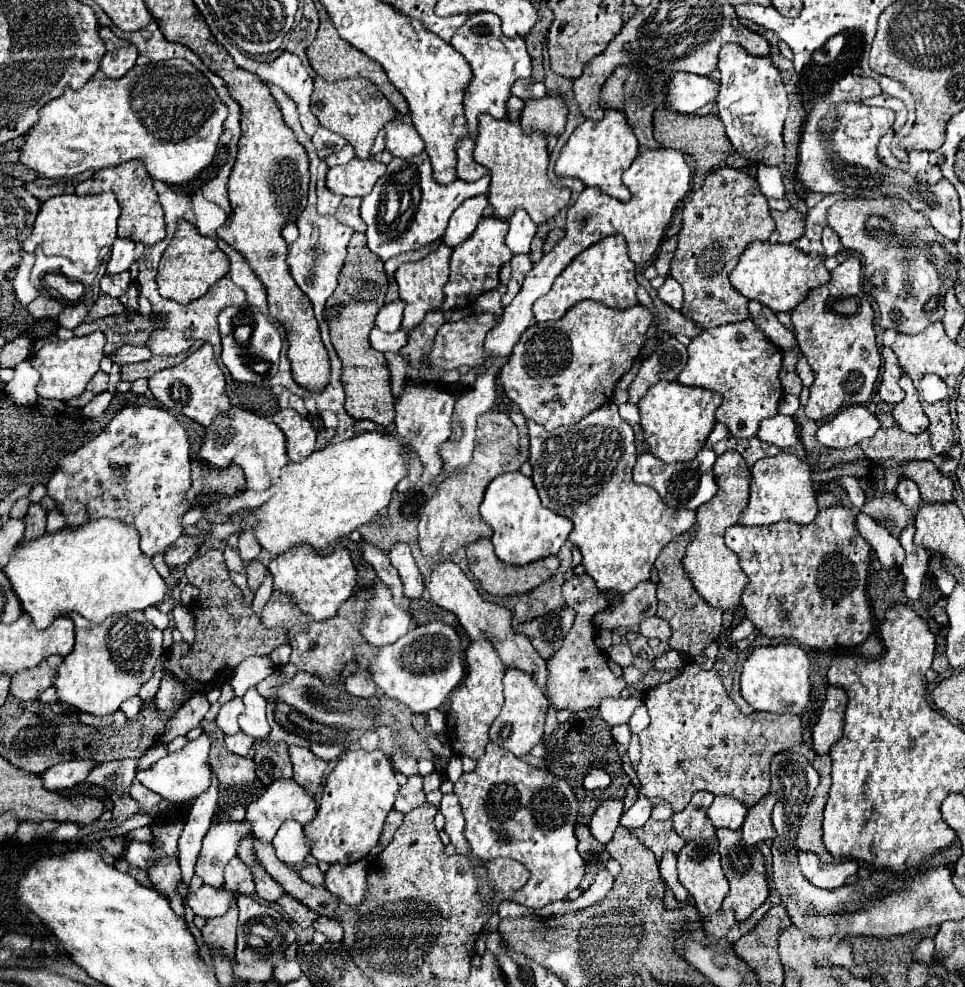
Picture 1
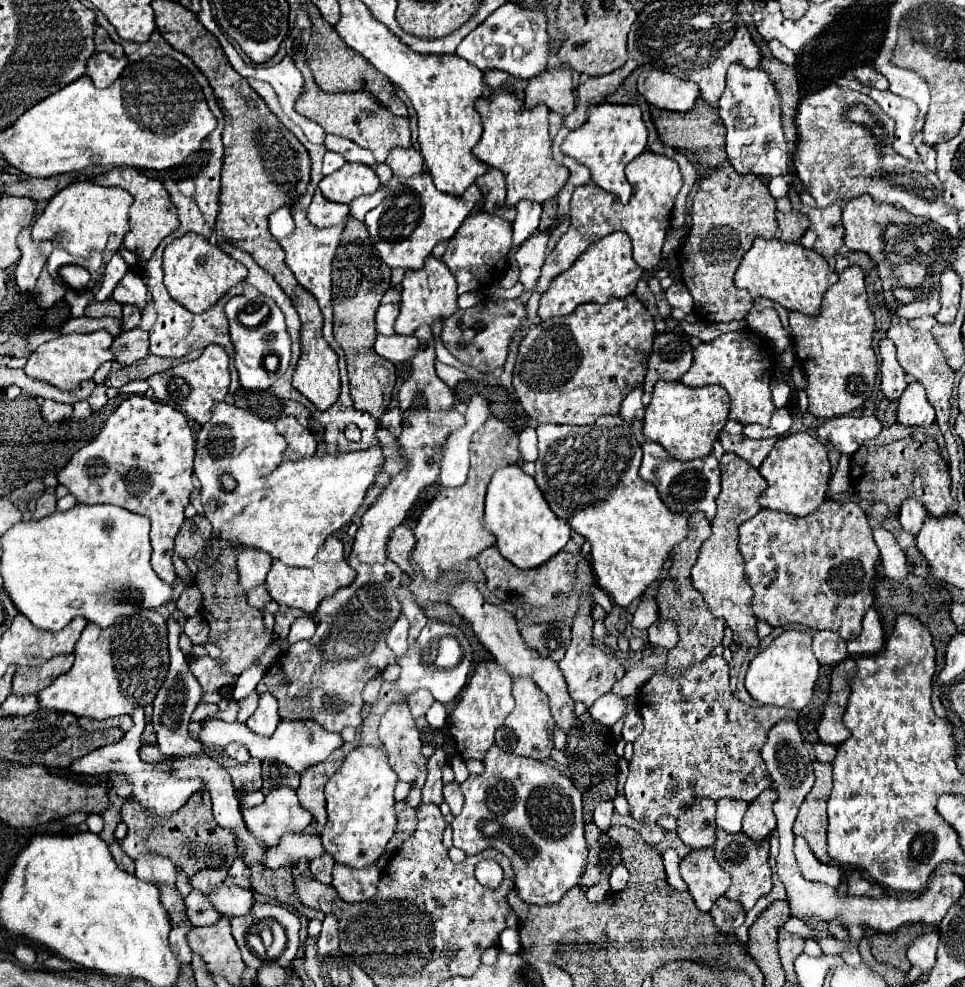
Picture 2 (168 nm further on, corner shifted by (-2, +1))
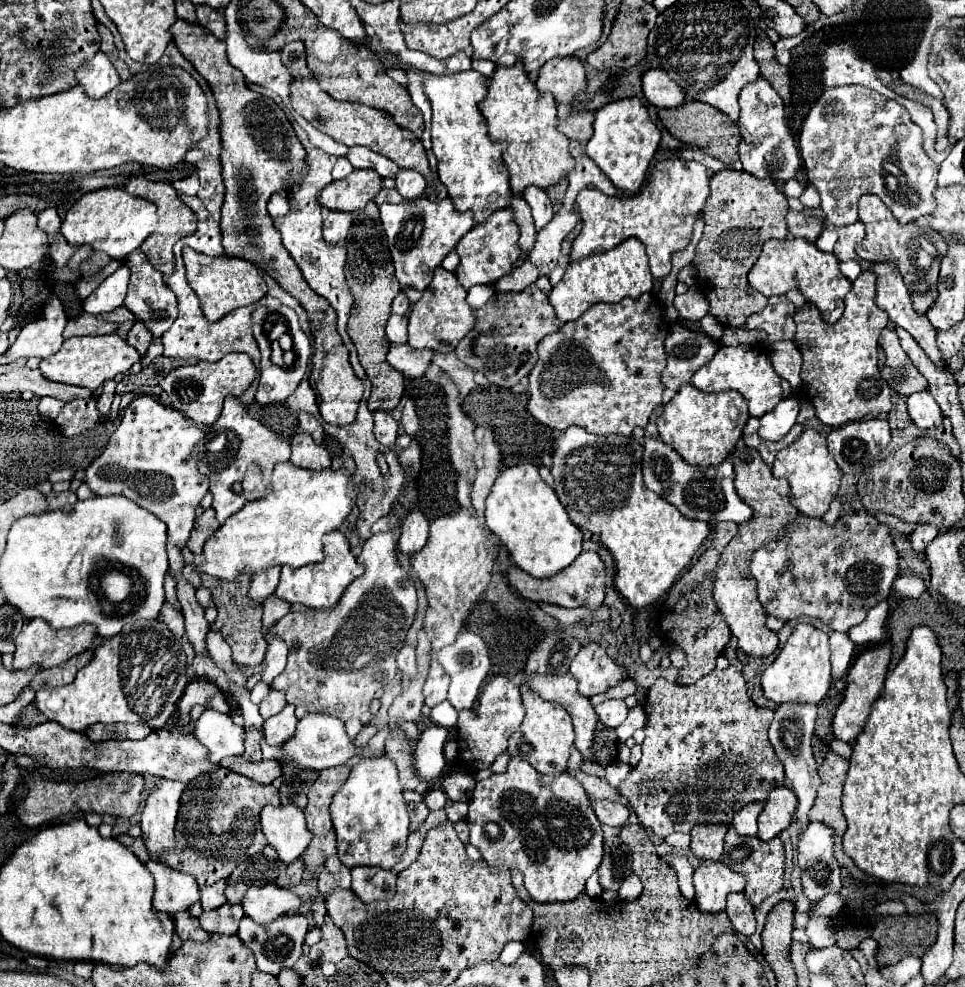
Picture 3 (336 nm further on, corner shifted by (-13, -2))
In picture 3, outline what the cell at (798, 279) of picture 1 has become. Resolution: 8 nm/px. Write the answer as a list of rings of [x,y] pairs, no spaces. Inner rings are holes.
[[[785,238],[785,240],[767,240],[759,260],[749,272],[749,284],[761,294],[783,296],[789,290],[797,288],[805,300],[819,308],[827,324],[835,324],[843,314],[843,298],[851,290],[851,282],[839,272],[839,262],[833,254],[821,252],[815,244],[809,244],[803,238]]]

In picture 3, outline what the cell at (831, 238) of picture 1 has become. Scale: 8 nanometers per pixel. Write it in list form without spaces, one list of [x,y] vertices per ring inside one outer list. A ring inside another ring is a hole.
[[[877,262],[877,264],[871,266],[871,272],[877,276],[877,296],[875,296],[875,304],[877,304],[881,310],[885,310],[885,312],[889,314],[889,320],[893,320],[897,326],[905,328],[905,330],[919,342],[919,346],[927,352],[927,356],[929,356],[935,364],[945,366],[945,362],[943,362],[943,358],[941,358],[941,354],[939,354],[939,350],[937,350],[937,346],[935,346],[935,328],[931,326],[931,322],[929,322],[925,316],[919,316],[919,314],[913,310],[909,292],[907,292],[907,288],[905,288],[905,284],[903,284],[903,278],[901,278],[899,270],[897,270],[891,262]]]

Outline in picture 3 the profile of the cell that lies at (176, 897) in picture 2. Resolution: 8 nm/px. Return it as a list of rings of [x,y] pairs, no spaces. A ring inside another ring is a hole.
[[[183,910],[183,912],[177,912],[175,916],[175,930],[179,934],[181,940],[197,940],[197,942],[203,942],[209,938],[209,934],[199,926],[199,920],[193,918],[189,914],[189,910]]]

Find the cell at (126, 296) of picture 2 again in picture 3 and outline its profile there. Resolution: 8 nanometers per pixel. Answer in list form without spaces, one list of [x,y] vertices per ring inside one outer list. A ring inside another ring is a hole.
[[[135,250],[125,258],[125,264],[131,268],[131,280],[129,280],[129,290],[127,290],[127,298],[125,298],[125,306],[135,314],[135,318],[139,318],[141,322],[145,322],[145,326],[151,330],[151,334],[155,338],[161,338],[163,332],[169,330],[169,326],[175,322],[177,318],[177,298],[175,294],[167,288],[167,284],[163,282],[161,272],[157,272],[147,258],[143,256],[143,252]]]

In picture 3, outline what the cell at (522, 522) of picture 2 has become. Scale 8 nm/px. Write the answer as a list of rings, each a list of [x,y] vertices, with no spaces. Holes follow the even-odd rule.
[[[527,462],[497,476],[487,496],[485,524],[507,548],[511,562],[535,578],[547,578],[567,568],[579,556],[583,544],[581,530],[571,524],[553,488],[541,480],[537,466]]]

